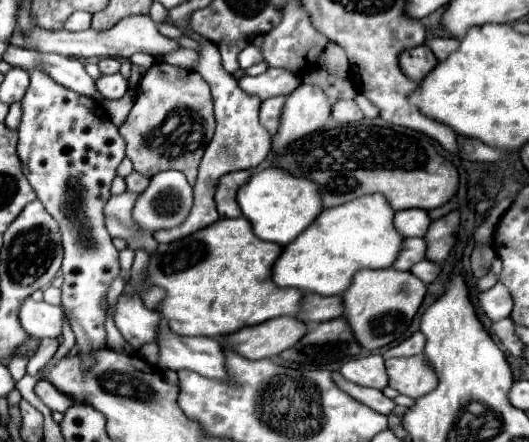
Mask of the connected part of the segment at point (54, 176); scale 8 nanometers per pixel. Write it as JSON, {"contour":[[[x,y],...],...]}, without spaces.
{"contour":[[[39,70],[31,72],[31,84],[21,106],[23,118],[17,154],[37,198],[59,222],[65,250],[61,306],[81,346],[83,368],[89,368],[93,362],[91,352],[103,348],[107,338],[101,298],[107,294],[111,280],[121,272],[117,248],[103,222],[103,206],[111,196],[115,170],[125,158],[125,140],[107,114],[97,114],[99,106],[95,100],[59,86]]]}

